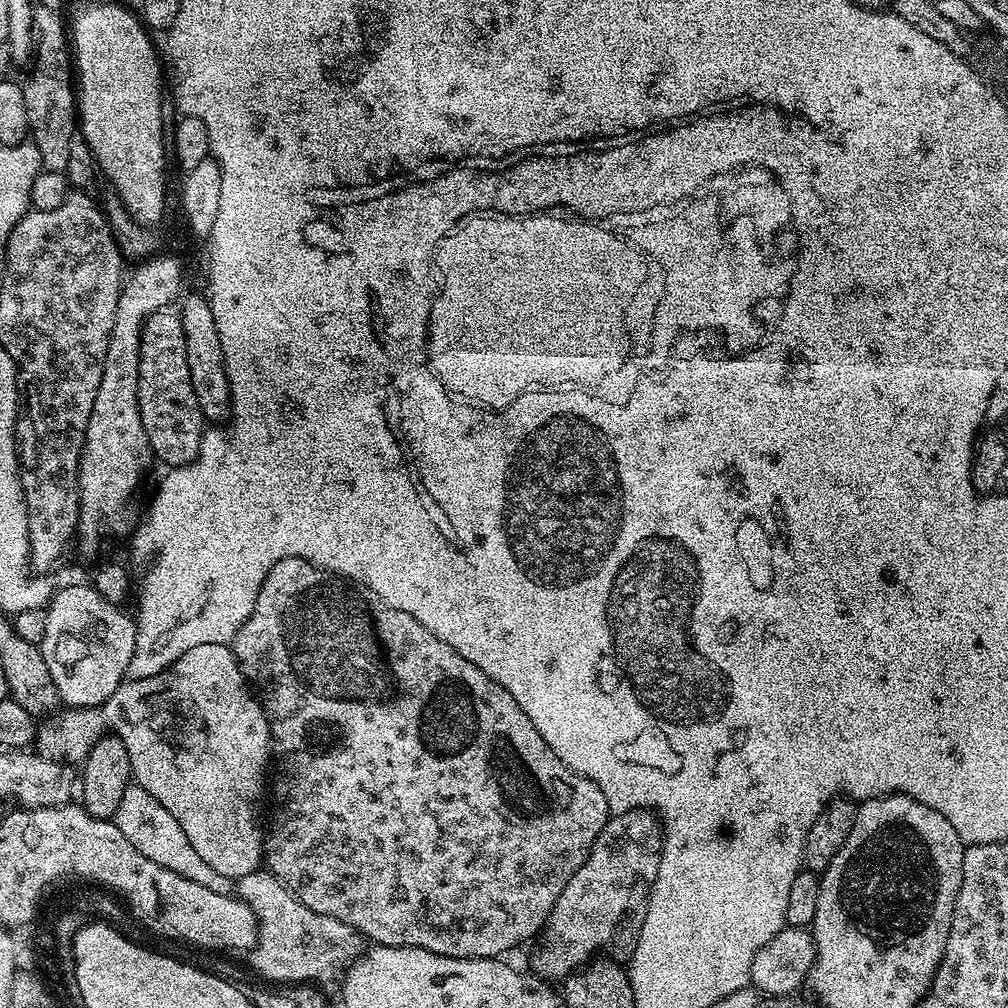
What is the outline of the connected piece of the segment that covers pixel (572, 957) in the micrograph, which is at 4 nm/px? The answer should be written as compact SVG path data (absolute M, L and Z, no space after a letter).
M635 808L609 815L608 824L602 834L598 834L586 862L582 862L574 878L566 882L566 890L562 890L558 902L554 902L554 910L548 915L548 922L542 929L544 941L532 960L531 971L545 982L560 982L601 954L617 962L631 960L634 946L638 946L638 934L648 909L648 896L652 893L652 883L656 881L663 854L664 829L657 813L646 808Z

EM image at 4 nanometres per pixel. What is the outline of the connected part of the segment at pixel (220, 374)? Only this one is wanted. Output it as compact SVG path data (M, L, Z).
M207 295L186 296L183 297L184 309L179 309L178 315L182 322L182 334L186 338L186 362L190 366L190 382L194 386L194 394L198 398L198 406L204 412L205 421L224 422L229 419L232 411L232 395L224 369L222 338L218 338L218 326L214 322Z

